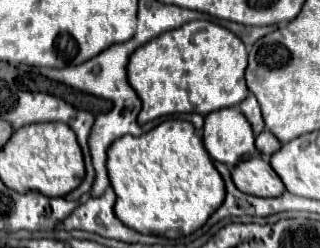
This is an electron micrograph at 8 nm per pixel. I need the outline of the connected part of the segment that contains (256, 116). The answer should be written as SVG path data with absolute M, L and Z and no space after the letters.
M250 94L250 96L240 104L240 110L242 110L242 114L248 118L248 122L252 124L254 134L260 134L260 132L264 130L264 118L262 118L262 110L260 110L260 104L258 104L258 100L254 98L254 94Z

